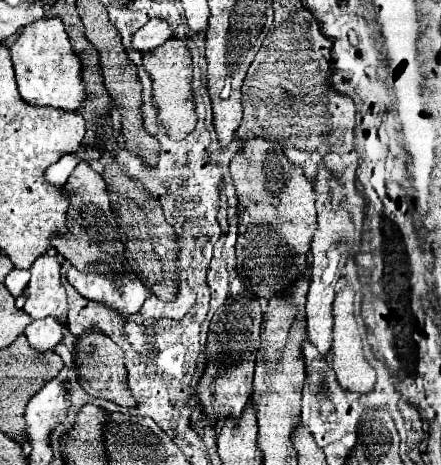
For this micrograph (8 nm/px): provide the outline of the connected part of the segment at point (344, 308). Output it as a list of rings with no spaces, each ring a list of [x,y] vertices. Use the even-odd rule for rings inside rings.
[[[345,287],[343,291],[337,293],[335,303],[333,303],[333,369],[337,375],[339,385],[345,391],[355,391],[359,395],[369,395],[375,387],[375,369],[365,361],[363,357],[363,347],[361,347],[361,337],[359,329],[353,317],[353,289]]]

